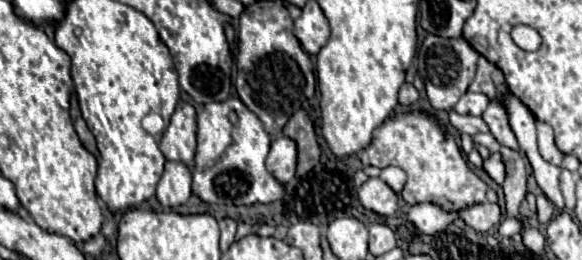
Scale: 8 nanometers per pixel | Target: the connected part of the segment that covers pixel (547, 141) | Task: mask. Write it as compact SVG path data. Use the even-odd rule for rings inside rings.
M537 122L537 134L539 134L539 152L541 152L541 156L543 156L547 162L559 166L563 154L555 148L551 126L549 126L549 124L539 124L539 122Z

